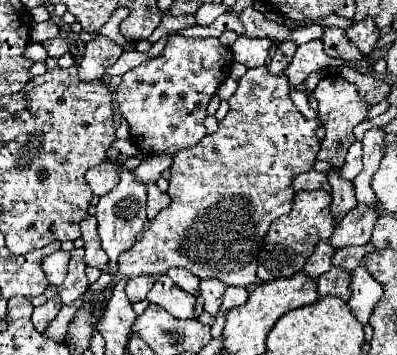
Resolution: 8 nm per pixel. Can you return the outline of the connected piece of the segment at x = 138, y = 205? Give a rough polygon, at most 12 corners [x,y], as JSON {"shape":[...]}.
{"shape":[[116,160],[120,182],[96,204],[110,274],[146,222],[146,186]]}

